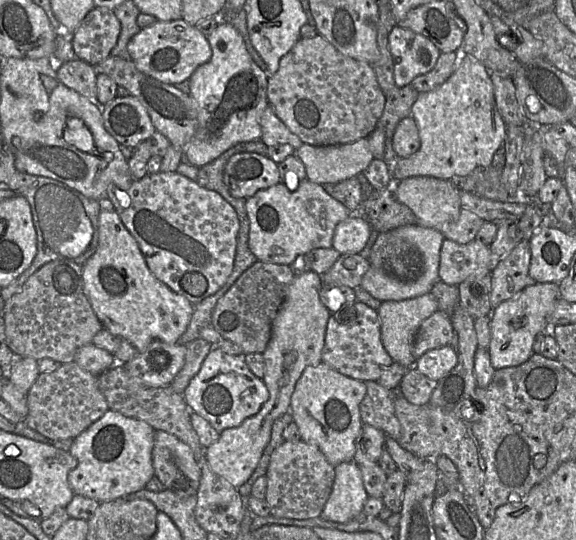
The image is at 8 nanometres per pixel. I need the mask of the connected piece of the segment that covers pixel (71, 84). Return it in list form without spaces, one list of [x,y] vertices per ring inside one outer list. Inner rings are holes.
[[[80,59],[56,64],[58,79],[68,88],[96,102],[97,73],[96,67]]]

